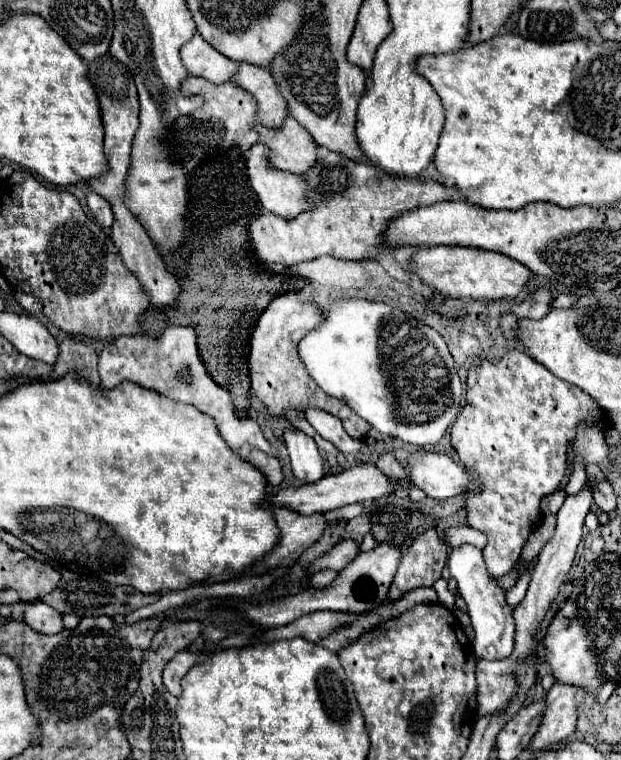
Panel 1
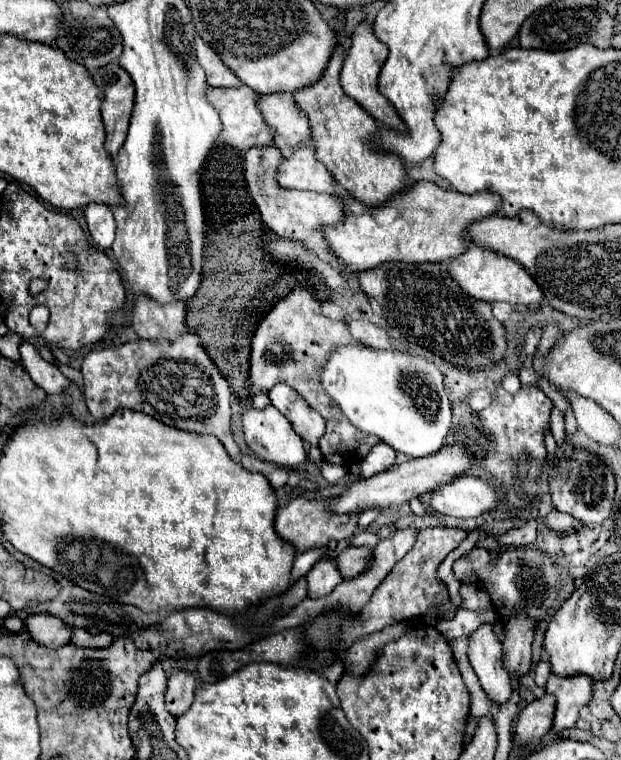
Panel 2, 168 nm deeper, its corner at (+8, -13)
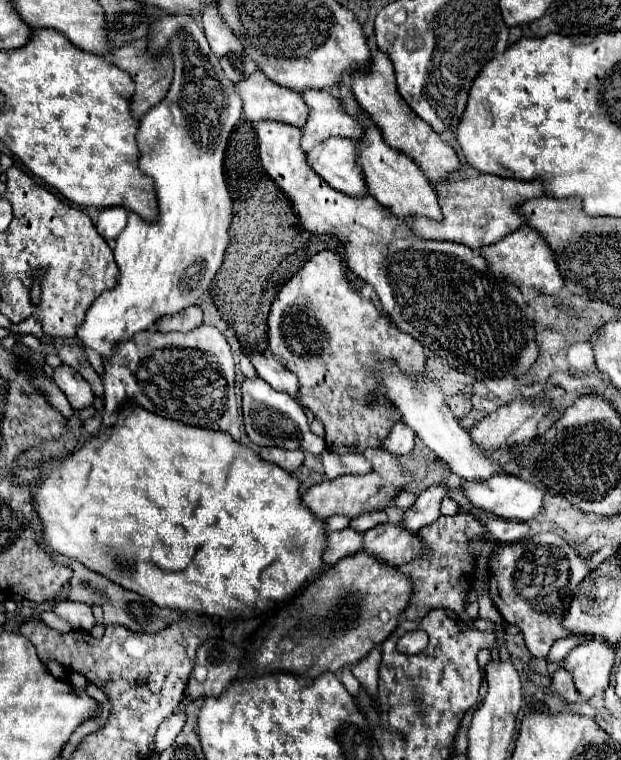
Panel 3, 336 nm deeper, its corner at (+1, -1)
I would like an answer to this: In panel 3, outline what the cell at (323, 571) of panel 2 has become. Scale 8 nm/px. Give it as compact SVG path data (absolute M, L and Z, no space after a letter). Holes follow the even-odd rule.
M350 526L340 532L332 532L328 536L328 550L324 552L324 564L334 566L338 560L352 556L360 548L362 548L362 532L356 532Z

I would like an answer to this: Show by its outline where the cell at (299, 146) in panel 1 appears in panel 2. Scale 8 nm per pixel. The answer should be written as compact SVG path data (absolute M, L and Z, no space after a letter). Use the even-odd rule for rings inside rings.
M299 144L291 158L281 160L277 170L277 182L283 188L313 190L335 194L337 184L323 164L319 164L309 148L309 144Z

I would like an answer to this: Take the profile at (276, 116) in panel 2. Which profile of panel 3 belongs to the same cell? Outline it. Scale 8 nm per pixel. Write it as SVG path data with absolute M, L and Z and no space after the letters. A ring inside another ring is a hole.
M306 90L300 94L306 100L306 104L310 106L310 116L308 116L308 122L304 126L304 136L302 136L302 150L304 152L310 152L316 144L324 142L330 136L342 136L342 138L354 138L354 140L360 140L364 136L364 126L360 124L360 120L352 118L342 108L342 102L334 98L332 92L328 92L328 90Z

